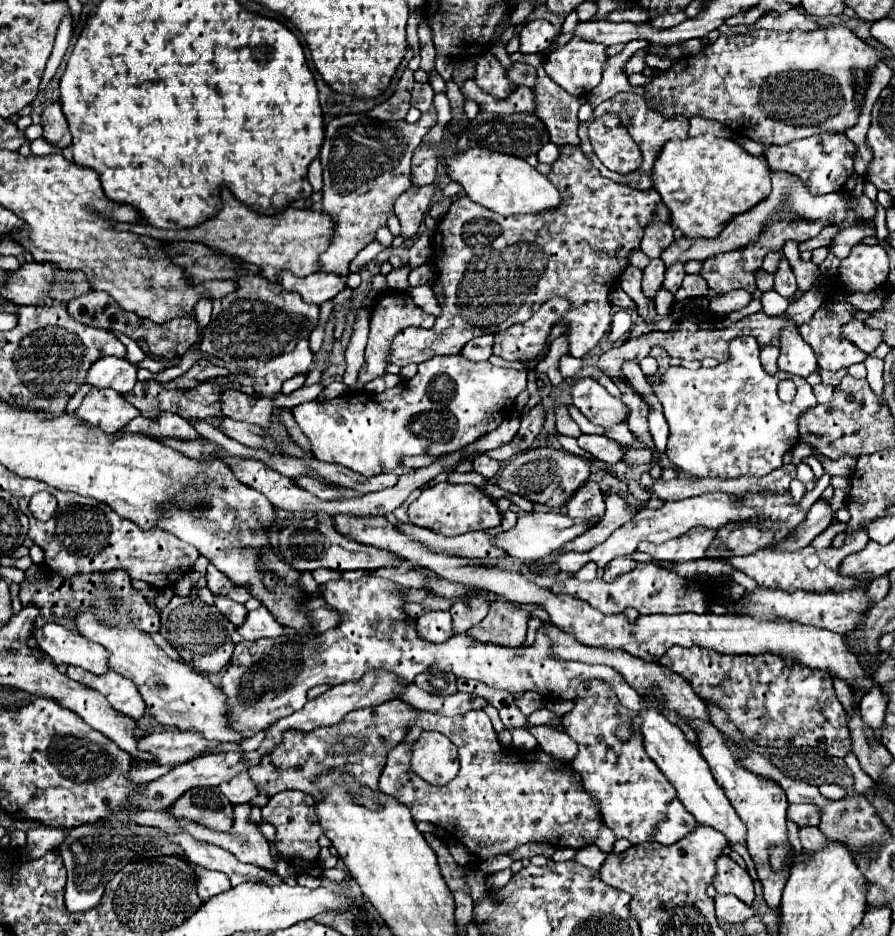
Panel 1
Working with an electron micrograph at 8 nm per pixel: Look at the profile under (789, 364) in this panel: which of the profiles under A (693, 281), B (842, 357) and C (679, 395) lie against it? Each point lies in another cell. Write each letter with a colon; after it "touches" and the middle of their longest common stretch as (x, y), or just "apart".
A: apart
B: touches (810, 346)
C: touches (792, 374)

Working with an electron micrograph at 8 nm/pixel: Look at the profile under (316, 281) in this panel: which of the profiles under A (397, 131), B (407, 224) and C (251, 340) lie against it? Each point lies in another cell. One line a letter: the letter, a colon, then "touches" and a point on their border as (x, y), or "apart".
A: touches (332, 272)
B: apart
C: touches (297, 294)

